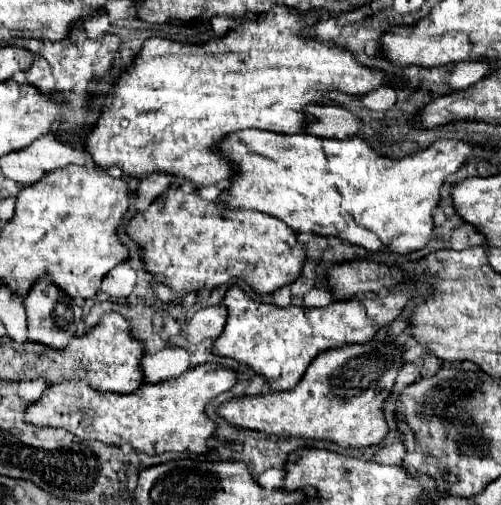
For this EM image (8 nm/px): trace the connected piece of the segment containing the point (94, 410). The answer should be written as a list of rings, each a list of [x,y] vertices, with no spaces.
[[[199,364],[195,368],[189,368],[185,374],[157,382],[157,384],[141,384],[131,394],[101,394],[93,388],[89,388],[83,382],[77,380],[65,380],[51,384],[43,396],[33,402],[25,412],[25,422],[33,426],[45,426],[45,428],[65,428],[71,434],[75,434],[81,440],[101,440],[105,444],[123,446],[129,444],[133,450],[145,452],[149,456],[163,454],[163,452],[191,452],[191,454],[207,454],[207,440],[215,432],[215,422],[205,416],[205,404],[211,402],[221,392],[227,392],[237,382],[235,372],[229,368],[223,368],[219,364]]]

